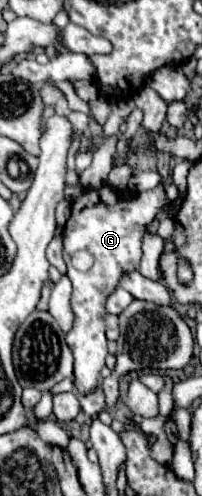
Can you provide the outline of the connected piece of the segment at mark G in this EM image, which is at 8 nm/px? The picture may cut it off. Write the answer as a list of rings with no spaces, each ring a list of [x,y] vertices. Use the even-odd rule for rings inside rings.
[[[160,183],[156,189],[142,191],[136,195],[124,195],[110,185],[100,189],[84,189],[82,195],[72,201],[72,215],[64,227],[64,261],[68,265],[66,275],[72,281],[72,311],[74,327],[66,335],[66,343],[74,355],[74,383],[80,393],[88,393],[100,385],[100,371],[108,355],[108,341],[104,335],[104,303],[118,287],[120,277],[126,271],[136,271],[142,259],[142,237],[148,233],[148,225],[156,219],[160,211],[176,209],[166,197],[166,187]],[[76,251],[88,251],[94,257],[94,265],[88,271],[78,271],[72,267],[70,259]]]

